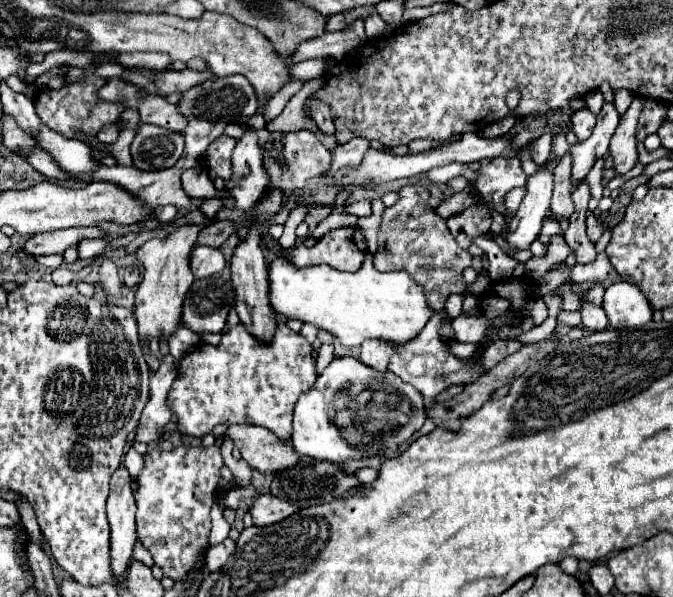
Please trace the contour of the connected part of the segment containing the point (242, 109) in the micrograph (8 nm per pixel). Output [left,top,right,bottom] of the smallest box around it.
[178,75,260,167]

